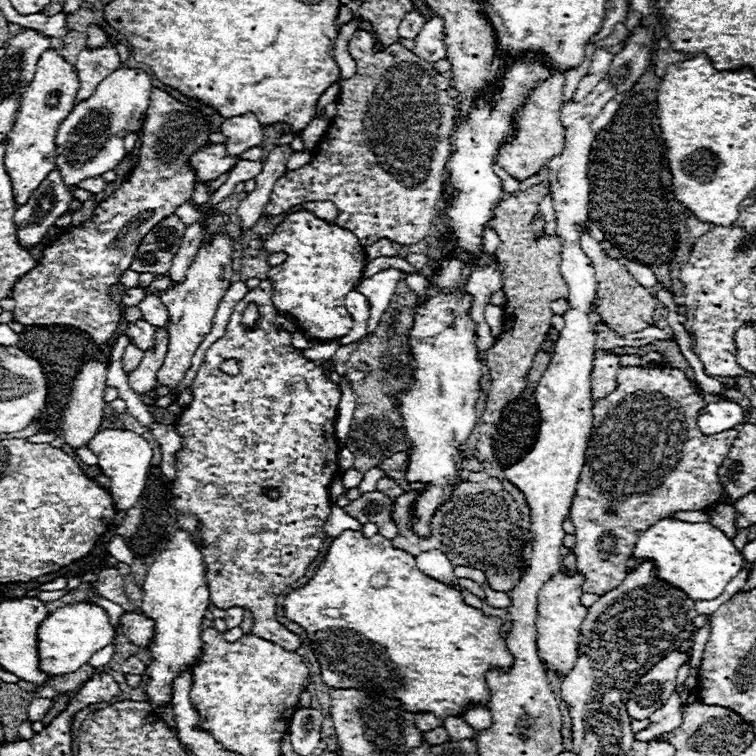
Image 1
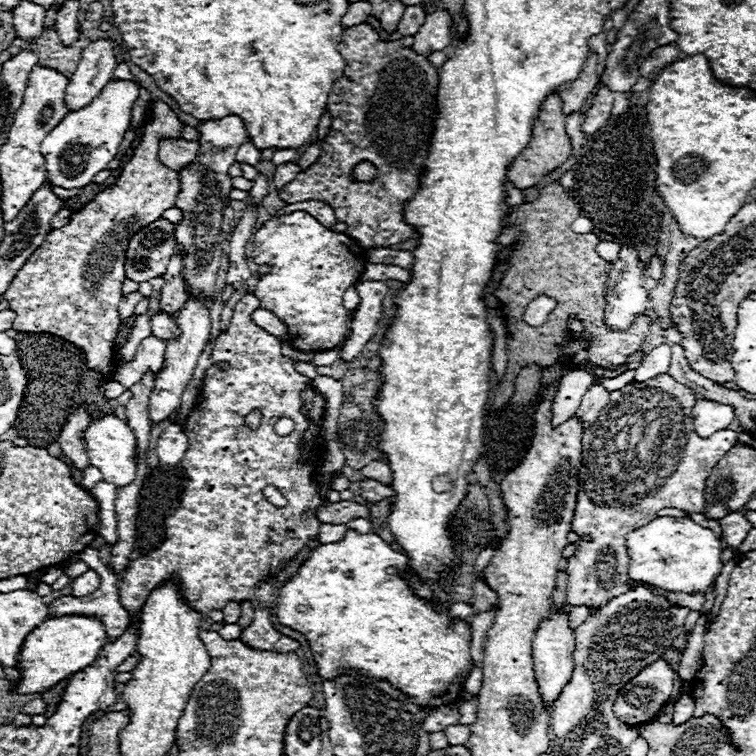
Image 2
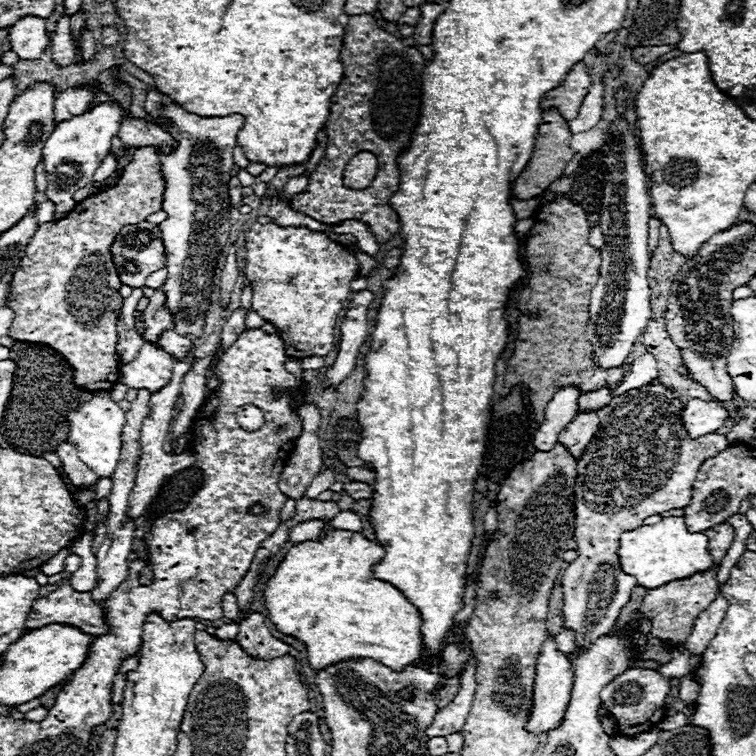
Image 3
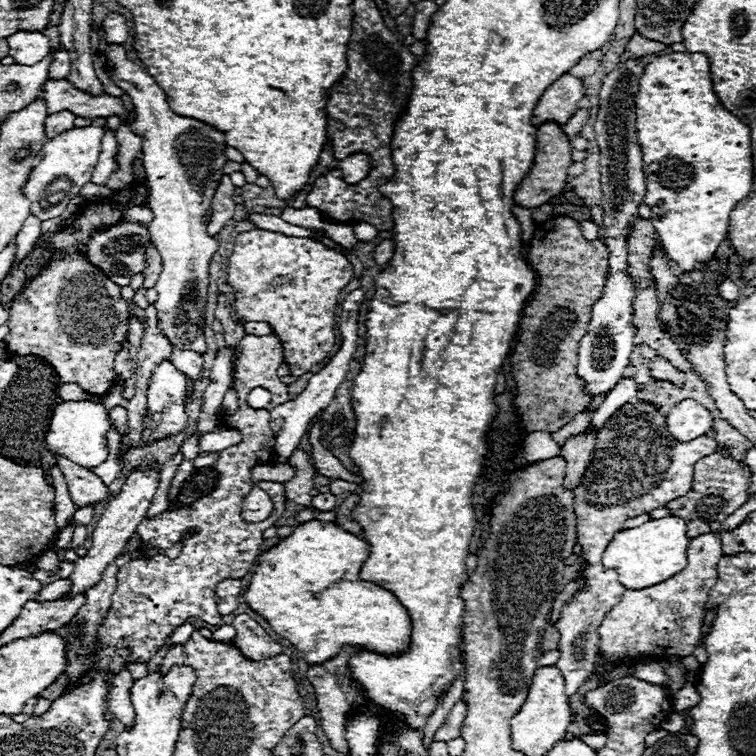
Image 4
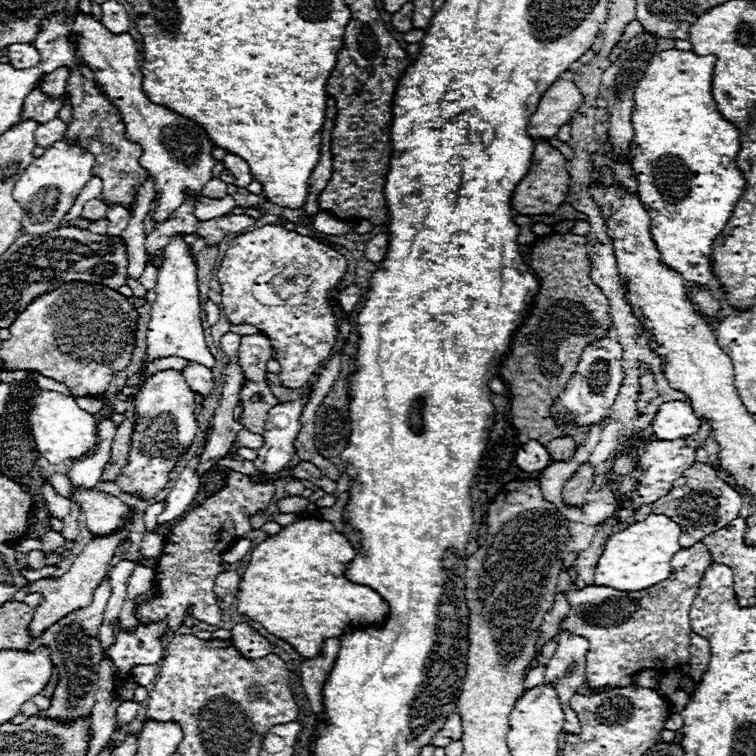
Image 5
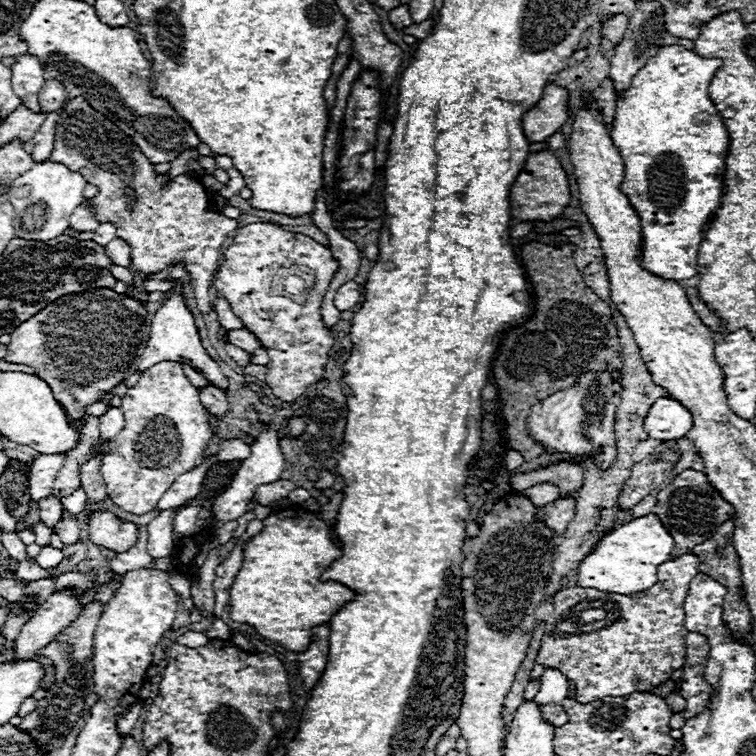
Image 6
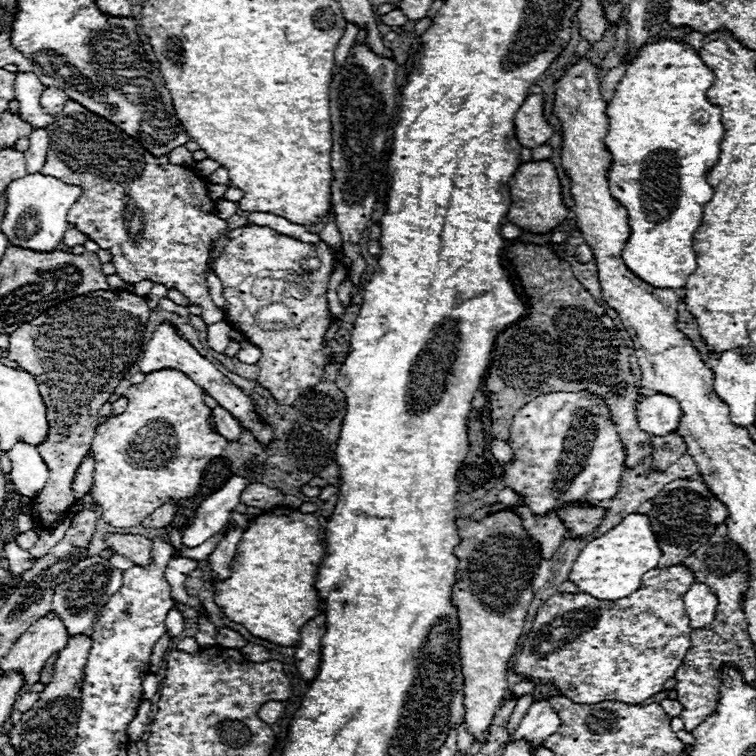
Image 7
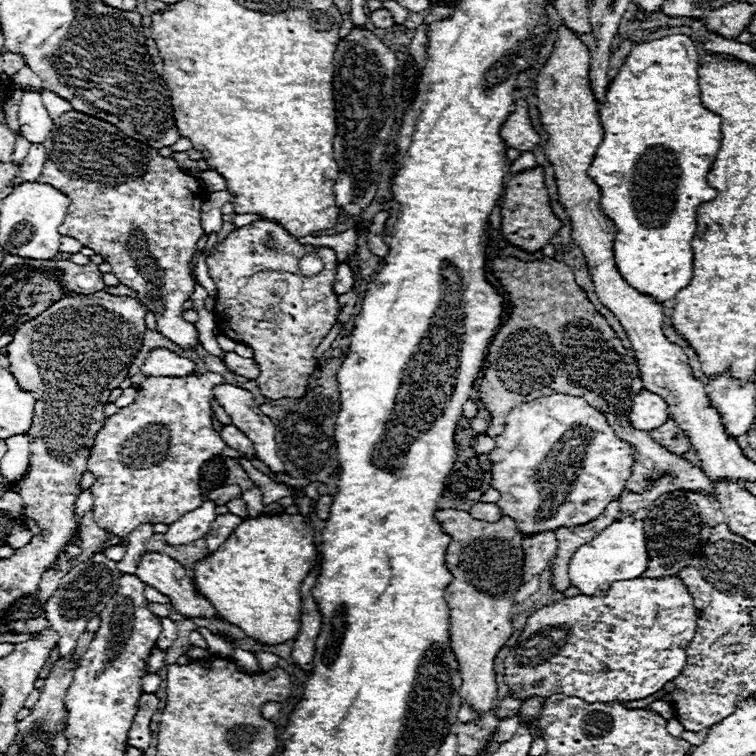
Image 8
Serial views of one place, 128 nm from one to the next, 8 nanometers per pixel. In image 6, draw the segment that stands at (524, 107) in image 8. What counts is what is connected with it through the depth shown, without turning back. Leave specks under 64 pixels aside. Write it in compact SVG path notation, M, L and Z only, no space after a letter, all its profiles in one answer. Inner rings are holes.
M548 84L544 88L542 100L522 118L522 128L530 142L544 142L566 124L570 118L568 96L570 92L562 86Z

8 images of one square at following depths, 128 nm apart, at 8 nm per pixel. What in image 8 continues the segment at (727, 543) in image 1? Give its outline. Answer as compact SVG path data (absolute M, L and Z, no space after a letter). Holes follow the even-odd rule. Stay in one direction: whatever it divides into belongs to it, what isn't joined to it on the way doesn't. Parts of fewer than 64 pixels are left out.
M632 516L612 522L606 526L592 542L580 546L574 556L570 558L570 582L576 586L582 594L592 596L598 590L608 592L610 586L618 580L632 580L640 578L644 570L648 568L650 556L646 550L646 534L644 534L644 522L636 520Z

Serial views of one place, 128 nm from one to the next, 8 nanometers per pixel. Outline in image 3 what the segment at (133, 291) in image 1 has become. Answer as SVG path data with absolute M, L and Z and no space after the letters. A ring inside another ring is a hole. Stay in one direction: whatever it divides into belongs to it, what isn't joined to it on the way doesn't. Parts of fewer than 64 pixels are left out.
M134 288L134 292L124 300L120 318L118 318L118 362L132 362L132 358L138 354L138 346L144 342L140 332L136 330L136 306L142 298L142 288Z

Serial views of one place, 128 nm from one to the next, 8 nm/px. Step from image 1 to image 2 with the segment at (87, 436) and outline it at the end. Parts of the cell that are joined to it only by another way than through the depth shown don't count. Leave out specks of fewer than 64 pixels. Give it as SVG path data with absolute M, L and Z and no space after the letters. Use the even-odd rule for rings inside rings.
M82 404L64 424L62 434L58 438L60 448L64 452L64 456L76 466L76 468L84 468L88 464L88 454L86 454L86 438L84 438L84 430L90 426L92 422L92 412L88 410L88 404Z

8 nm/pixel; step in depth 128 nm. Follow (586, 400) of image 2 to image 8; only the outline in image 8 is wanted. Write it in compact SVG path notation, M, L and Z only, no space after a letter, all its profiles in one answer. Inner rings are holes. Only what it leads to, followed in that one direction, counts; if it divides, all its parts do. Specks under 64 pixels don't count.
M540 532L524 538L524 582L542 574L554 560L558 550L556 532Z

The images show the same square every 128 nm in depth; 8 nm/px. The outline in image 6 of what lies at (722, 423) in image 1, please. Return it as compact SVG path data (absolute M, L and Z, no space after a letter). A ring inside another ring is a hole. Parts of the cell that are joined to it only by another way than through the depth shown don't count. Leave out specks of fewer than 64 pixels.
M660 398L652 404L646 420L644 430L650 438L656 440L680 440L686 436L686 432L692 428L692 414L688 408L684 408L678 400L672 398Z

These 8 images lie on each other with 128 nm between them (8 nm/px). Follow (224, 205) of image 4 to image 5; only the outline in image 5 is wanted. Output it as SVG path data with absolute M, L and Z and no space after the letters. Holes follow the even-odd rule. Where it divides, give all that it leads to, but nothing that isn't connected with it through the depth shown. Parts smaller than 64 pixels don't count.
M212 178L210 182L208 182L208 186L204 188L204 196L208 196L208 198L224 198L224 196L228 196L228 192L226 192L226 182L222 182L220 178Z

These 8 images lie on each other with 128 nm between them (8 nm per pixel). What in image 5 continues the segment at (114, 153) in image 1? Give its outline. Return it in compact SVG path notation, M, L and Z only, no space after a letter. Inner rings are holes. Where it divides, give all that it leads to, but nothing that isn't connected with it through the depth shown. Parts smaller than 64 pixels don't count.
M58 140L22 172L20 180L14 186L14 198L24 208L22 228L26 230L26 234L46 234L54 230L56 222L70 210L80 190L92 178L94 162L94 154L84 152L82 146L70 140Z

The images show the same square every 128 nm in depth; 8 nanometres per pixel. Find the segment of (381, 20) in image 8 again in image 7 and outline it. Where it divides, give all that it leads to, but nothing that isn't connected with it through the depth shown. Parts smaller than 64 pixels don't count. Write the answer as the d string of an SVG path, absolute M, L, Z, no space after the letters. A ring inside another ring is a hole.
M396 8L396 10L388 12L388 14L384 14L384 16L382 16L382 22L384 22L386 26L404 26L404 24L408 22L408 18Z

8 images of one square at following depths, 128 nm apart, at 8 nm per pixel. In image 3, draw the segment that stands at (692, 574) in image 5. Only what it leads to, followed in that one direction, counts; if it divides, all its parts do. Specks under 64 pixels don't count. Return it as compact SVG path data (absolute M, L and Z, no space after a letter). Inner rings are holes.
M726 522L714 526L714 528L708 528L706 530L708 538L710 538L710 546L712 546L712 558L714 558L714 564L718 564L724 554L728 552L732 540L734 540L734 528L728 526ZM708 570L708 574L696 574L696 578L684 578L680 582L668 582L668 586L652 588L648 592L648 596L644 598L640 612L644 612L644 616L652 618L652 624L654 624L652 634L656 638L660 638L668 644L686 642L694 628L694 620L698 618L700 612L704 612L714 602L716 592L718 592L716 570Z

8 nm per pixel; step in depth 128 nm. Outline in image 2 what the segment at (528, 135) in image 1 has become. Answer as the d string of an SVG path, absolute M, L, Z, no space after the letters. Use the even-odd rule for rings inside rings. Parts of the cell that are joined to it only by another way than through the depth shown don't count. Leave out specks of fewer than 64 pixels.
M554 90L552 94L548 94L548 98L544 100L544 104L540 106L540 112L534 120L534 128L532 128L532 138L528 142L528 146L520 152L520 156L508 166L508 180L520 188L526 190L534 184L538 184L546 174L550 174L556 166L562 166L568 156L570 156L570 140L566 134L566 114L562 112L562 98L560 98L560 90Z

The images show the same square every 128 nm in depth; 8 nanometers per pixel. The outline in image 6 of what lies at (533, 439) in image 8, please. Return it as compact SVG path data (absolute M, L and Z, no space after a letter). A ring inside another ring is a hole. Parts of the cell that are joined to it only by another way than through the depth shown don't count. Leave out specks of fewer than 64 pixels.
M608 370L604 372L582 372L578 382L562 392L556 392L548 398L544 398L542 402L538 402L536 406L530 408L530 416L528 416L528 428L534 434L534 438L538 442L544 442L548 452L560 452L568 458L572 458L574 454L592 454L598 446L604 448L604 456L600 458L600 466L608 468L614 460L616 460L616 438L612 434L614 430L614 416L616 416L616 404L614 404L614 396L616 396L616 384L614 378Z

